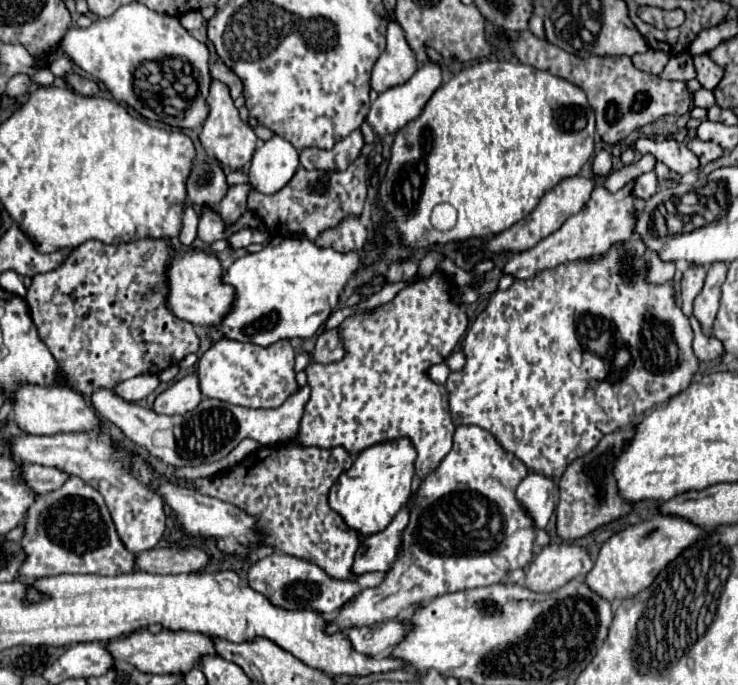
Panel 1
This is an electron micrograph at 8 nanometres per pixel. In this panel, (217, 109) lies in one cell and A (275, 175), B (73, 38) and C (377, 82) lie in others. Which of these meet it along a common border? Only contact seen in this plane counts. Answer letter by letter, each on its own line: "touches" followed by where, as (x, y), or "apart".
A: touches (253, 154)
B: touches (208, 104)
C: apart

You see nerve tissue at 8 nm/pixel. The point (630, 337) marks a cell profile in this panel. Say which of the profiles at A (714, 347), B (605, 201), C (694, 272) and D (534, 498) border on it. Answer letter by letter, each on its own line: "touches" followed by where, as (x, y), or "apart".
A: touches (693, 341)
B: touches (551, 267)
C: touches (681, 310)
D: touches (542, 475)

